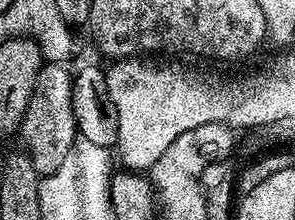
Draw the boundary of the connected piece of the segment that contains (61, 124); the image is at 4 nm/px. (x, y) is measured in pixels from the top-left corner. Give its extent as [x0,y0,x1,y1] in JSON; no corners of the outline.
[19,63,79,178]

